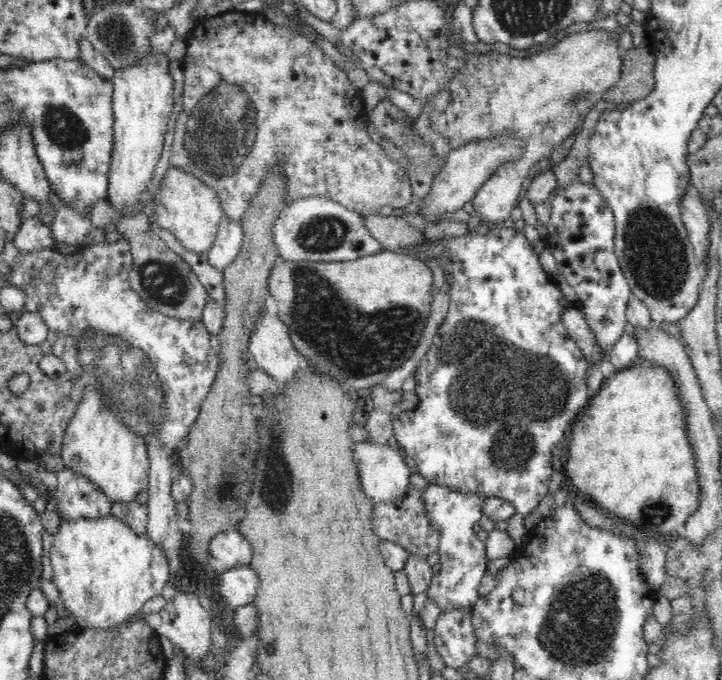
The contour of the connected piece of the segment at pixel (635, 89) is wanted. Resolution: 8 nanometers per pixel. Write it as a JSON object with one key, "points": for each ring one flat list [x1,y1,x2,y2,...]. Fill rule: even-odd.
{"points":[[649,47,630,48,622,60,622,78,603,98,608,103,632,103,654,90,654,53]]}

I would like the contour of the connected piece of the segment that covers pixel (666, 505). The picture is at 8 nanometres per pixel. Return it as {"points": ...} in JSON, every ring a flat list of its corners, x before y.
{"points":[[646,361,640,365,632,365,618,370,613,377,605,379,602,389,591,398,588,407,572,425,572,437,568,444,569,451,563,460,563,474,566,478,564,487,569,487,572,491,583,494,583,496,590,499,594,506,608,512,610,517,620,517,620,519,624,519,628,523,634,523,644,533,655,536,674,533,676,528,686,525,688,518,700,506,700,483,698,483,695,453,686,428,687,413,685,412,680,392,675,386,675,379,669,374,666,367]]}

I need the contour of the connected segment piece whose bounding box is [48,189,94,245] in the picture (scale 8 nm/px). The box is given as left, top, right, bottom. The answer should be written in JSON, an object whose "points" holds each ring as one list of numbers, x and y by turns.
{"points":[[50,190,48,200,56,211,50,224,54,241,66,244,84,244,86,234,94,227,90,215,82,215,76,209,64,205,64,201,59,198,55,190]]}

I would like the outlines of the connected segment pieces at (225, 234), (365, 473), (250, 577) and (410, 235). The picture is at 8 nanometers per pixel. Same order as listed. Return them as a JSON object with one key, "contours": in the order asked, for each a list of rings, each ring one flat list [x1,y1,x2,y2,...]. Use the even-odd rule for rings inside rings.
{"contours":[[[224,217,219,224,216,240,210,247,208,263,222,271,238,256,244,240,241,219]],[[391,442,378,446,376,444,356,443,353,447,355,452,356,465,358,465,358,480,362,483,362,491,366,493,372,503,380,504,394,502,402,498,409,485,412,472,406,464,405,456,400,451,398,445]],[[248,566,219,571,213,596,220,597,222,606,230,609,251,604,258,590,258,573]],[[387,211,368,216,365,225,384,250,400,252,402,248,413,246,421,239,420,232,407,219,391,216]]]}

